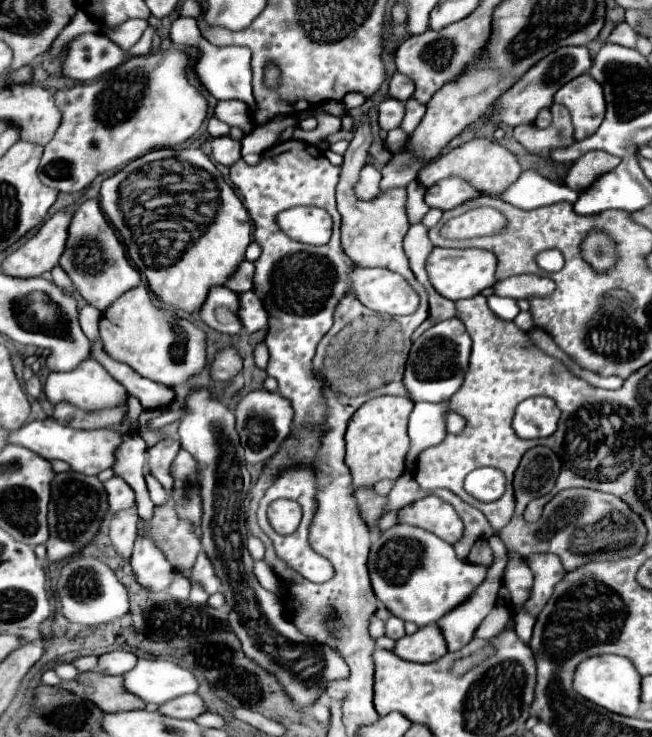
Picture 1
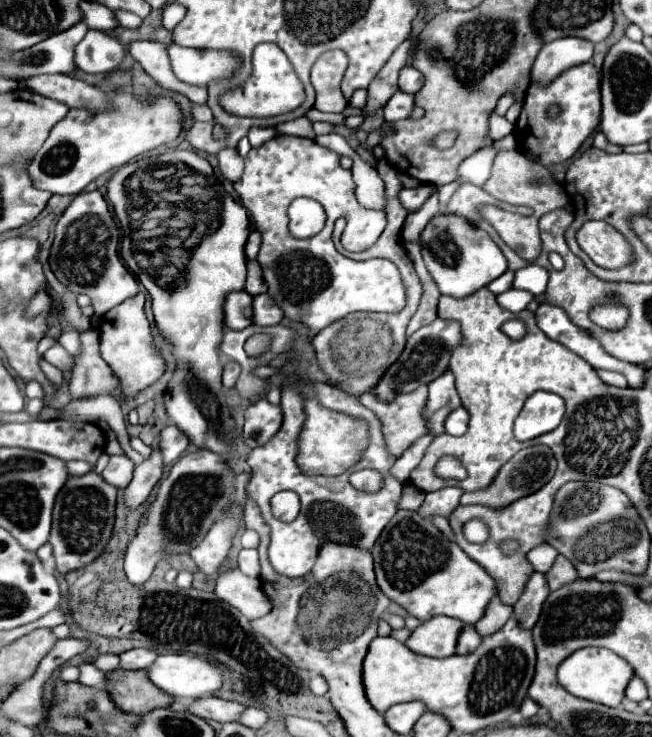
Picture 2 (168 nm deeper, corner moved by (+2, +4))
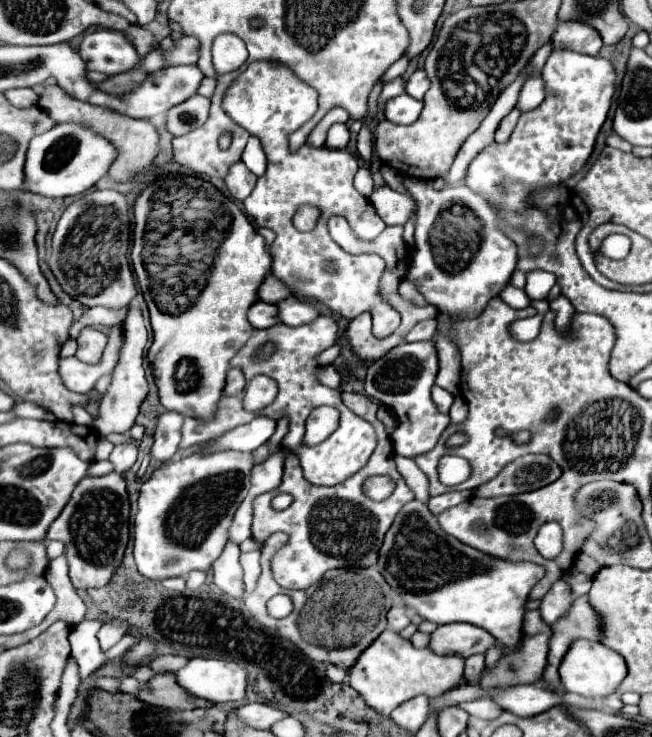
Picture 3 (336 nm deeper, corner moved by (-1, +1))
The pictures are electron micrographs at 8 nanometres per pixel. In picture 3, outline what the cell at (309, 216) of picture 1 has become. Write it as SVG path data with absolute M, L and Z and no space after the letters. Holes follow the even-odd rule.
M301 206L299 212L295 214L293 222L295 222L295 226L297 226L299 230L305 232L305 230L311 230L311 228L315 226L317 216L319 216L319 210L317 210L317 208L313 208L313 206Z

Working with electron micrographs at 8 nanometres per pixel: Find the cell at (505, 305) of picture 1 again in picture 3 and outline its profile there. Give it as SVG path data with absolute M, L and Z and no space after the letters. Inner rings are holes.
M509 284L499 296L501 296L503 302L509 304L511 308L525 308L525 306L529 306L527 294L525 294L521 288L515 288L515 286L511 286L511 284Z

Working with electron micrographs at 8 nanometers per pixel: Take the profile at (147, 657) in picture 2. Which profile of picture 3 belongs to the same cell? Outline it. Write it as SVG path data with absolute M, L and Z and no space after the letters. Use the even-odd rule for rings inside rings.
M157 656L147 664L155 670L155 674L165 674L165 672L179 670L179 666L185 666L187 658L183 658L183 656Z

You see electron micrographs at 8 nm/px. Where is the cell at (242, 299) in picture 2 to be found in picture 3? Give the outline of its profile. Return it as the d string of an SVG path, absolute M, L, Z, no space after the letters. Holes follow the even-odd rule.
M255 302L249 308L249 322L253 328L269 328L273 324L279 324L279 312L275 310L275 304Z

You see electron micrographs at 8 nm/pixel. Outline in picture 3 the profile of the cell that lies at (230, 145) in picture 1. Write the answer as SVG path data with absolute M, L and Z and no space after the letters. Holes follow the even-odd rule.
M243 162L233 164L233 166L229 168L227 176L225 176L225 186L227 186L229 194L231 194L235 200L239 200L239 202L243 202L243 200L251 194L255 182L257 182L257 176L251 174Z

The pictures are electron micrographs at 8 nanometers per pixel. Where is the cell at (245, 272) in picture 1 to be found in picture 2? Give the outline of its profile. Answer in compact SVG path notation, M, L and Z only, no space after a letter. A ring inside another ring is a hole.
M248 261L248 277L246 277L244 291L246 291L246 293L250 293L250 295L266 293L266 283L264 283L262 269L260 269L258 261Z

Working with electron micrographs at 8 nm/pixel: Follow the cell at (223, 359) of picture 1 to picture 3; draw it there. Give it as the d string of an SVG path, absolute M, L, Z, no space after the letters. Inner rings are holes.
M231 368L229 374L227 374L227 386L223 390L225 396L235 396L235 394L241 394L245 388L245 376L241 370L237 368Z

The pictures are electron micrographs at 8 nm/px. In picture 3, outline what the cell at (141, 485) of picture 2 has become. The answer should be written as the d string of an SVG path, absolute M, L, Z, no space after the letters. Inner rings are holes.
M163 412L157 418L157 428L153 434L155 444L151 448L151 456L157 462L167 462L177 452L177 446L181 442L183 420L185 420L185 416L179 412Z

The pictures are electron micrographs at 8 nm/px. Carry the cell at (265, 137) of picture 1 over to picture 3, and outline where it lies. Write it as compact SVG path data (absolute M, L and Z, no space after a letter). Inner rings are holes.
M255 136L249 138L249 142L247 142L247 146L245 146L245 152L243 152L243 162L245 162L245 166L247 166L253 174L263 176L263 172L265 172L265 168L267 168L267 158L265 158L265 152L263 152L263 148L261 148L259 138L255 138Z

